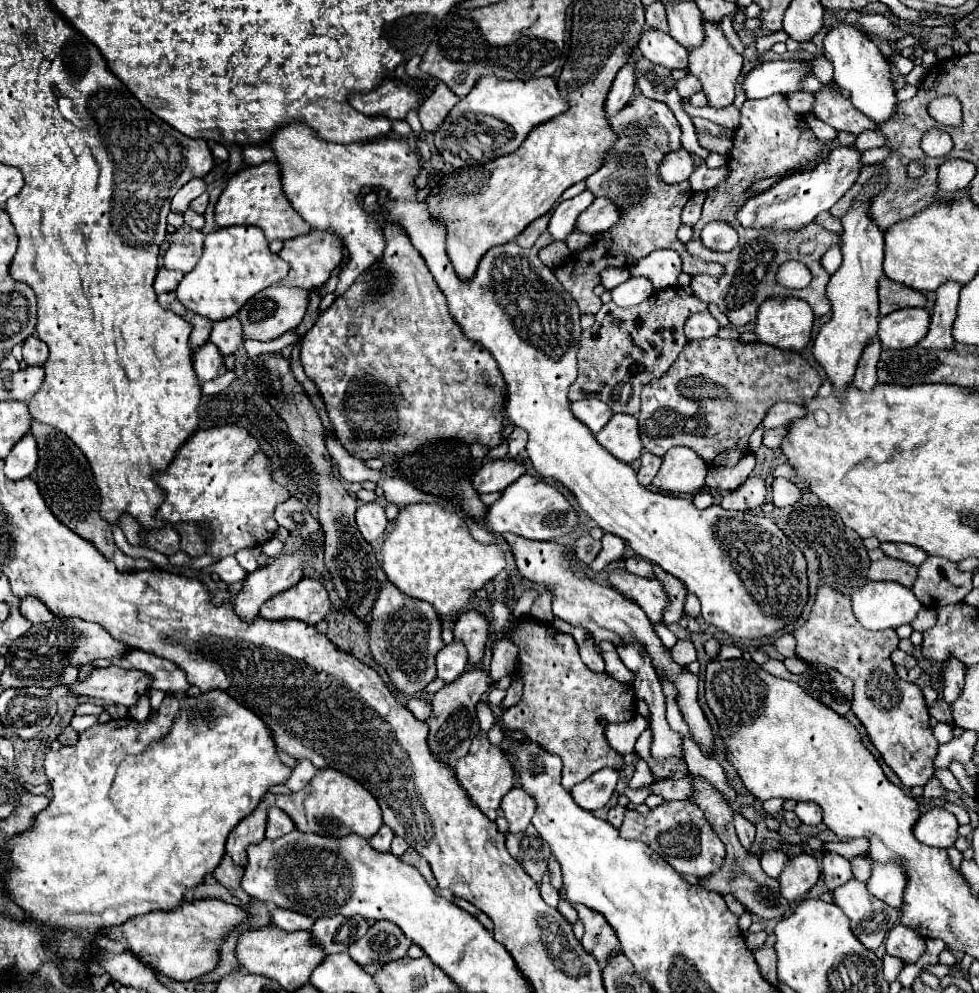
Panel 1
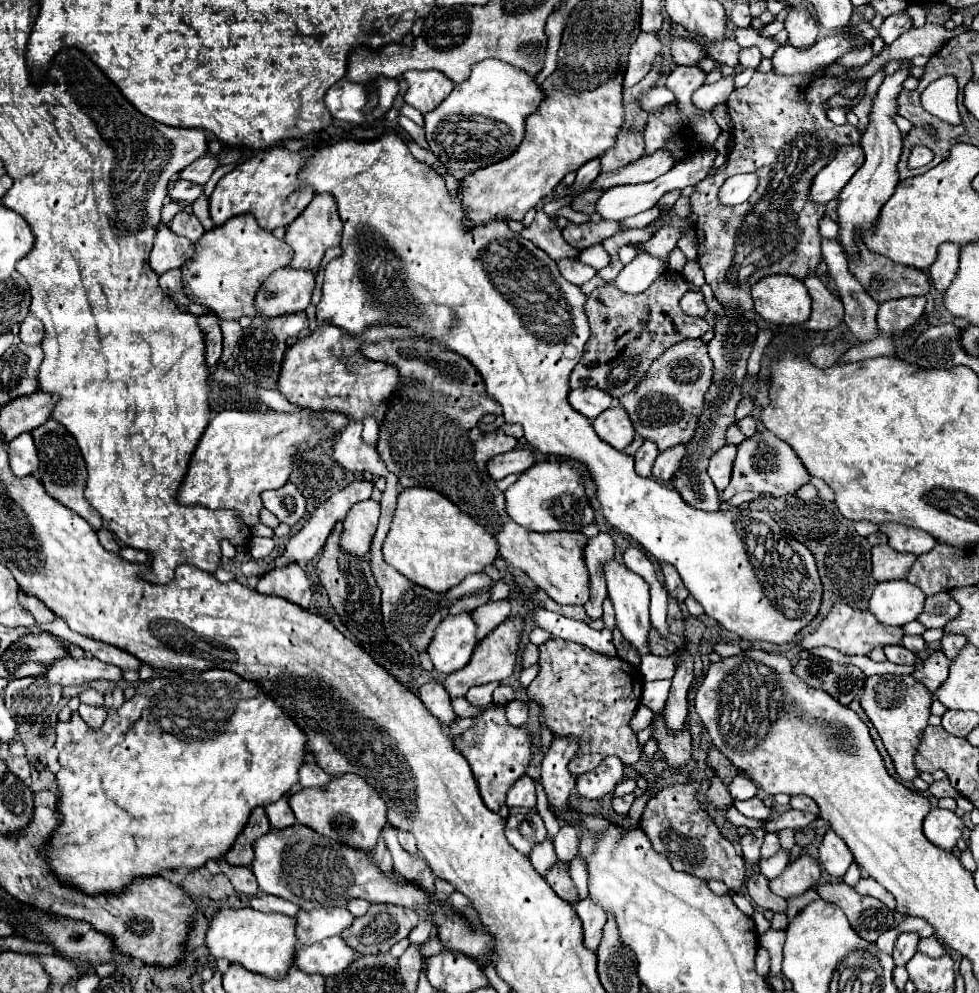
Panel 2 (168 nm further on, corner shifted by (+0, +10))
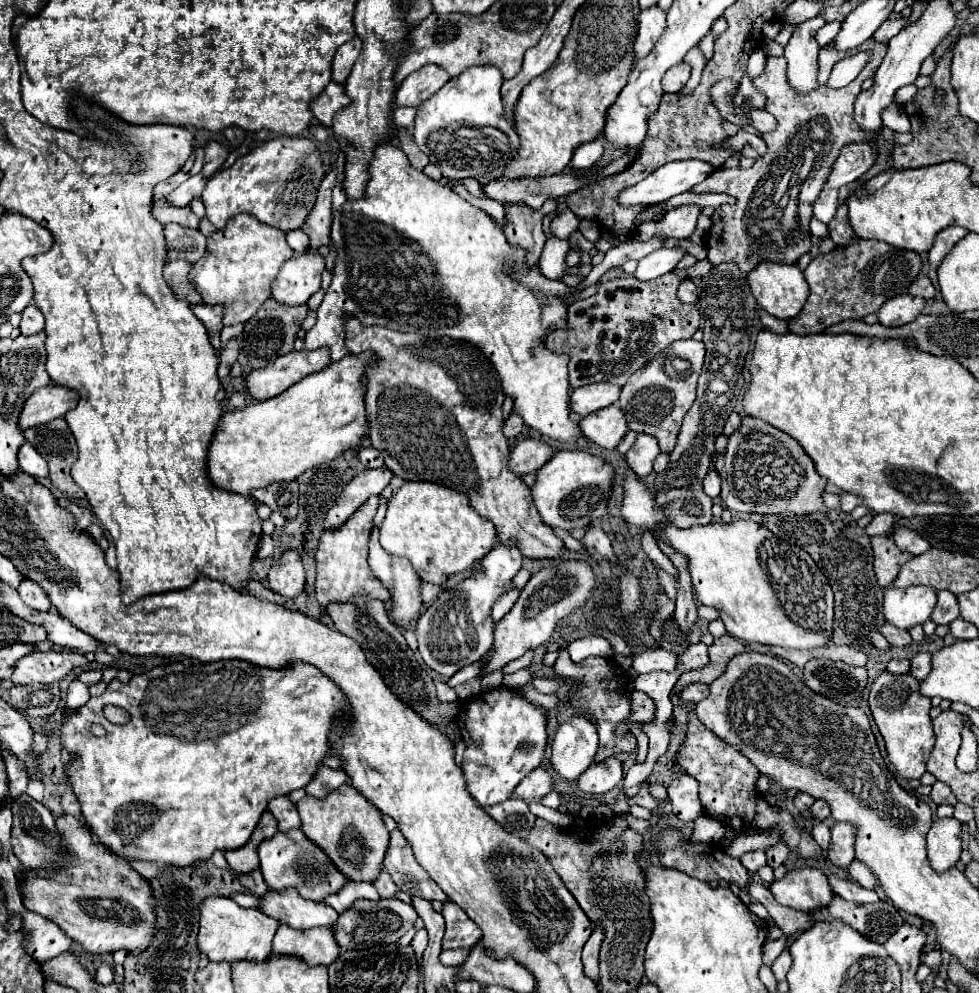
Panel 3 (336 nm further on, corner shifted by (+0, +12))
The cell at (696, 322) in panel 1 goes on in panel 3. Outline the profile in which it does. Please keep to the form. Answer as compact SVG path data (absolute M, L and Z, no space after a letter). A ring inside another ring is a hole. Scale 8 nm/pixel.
M684 280L678 288L678 298L686 304L694 304L698 300L698 288L692 284L692 280Z

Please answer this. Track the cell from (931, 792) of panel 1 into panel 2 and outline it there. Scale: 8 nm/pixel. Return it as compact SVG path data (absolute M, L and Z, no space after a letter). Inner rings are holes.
M940 780L940 782L934 782L932 786L930 786L930 794L932 796L936 796L936 798L946 798L946 796L950 796L950 798L958 798L958 792L956 792L956 788L948 782L948 780Z

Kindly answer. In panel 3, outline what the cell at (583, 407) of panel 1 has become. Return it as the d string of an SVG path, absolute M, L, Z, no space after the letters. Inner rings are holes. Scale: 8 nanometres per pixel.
M606 382L588 384L588 386L580 386L580 388L572 390L570 408L572 408L572 412L576 412L584 418L600 408L614 404L618 398L620 398L620 388L614 384L606 384Z

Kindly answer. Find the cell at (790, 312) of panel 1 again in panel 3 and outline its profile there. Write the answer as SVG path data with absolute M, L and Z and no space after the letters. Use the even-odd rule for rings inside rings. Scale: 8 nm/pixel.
M760 264L750 272L748 284L758 306L780 320L798 316L810 294L802 270L786 264Z

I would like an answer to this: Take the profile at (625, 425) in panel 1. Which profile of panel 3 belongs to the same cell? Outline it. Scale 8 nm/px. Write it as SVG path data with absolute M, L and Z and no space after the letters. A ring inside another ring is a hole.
M614 404L582 418L580 428L588 440L608 450L614 450L628 432L624 412Z

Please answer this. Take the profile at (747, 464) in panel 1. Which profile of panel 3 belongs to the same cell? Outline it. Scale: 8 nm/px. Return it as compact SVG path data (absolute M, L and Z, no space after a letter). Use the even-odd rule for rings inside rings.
M710 470L706 480L704 480L704 492L710 496L710 498L718 498L720 496L720 488L722 488L722 478L716 470Z

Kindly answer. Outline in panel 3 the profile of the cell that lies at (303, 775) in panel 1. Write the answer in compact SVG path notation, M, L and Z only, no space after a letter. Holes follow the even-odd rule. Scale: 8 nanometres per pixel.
M320 766L314 774L314 780L306 786L306 792L310 796L322 798L322 796L326 796L328 792L332 792L334 788L338 788L346 782L348 782L348 778L346 778L344 770L332 770L328 766Z

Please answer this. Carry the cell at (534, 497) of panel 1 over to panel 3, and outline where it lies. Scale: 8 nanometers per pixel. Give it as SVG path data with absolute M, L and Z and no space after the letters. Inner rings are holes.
M560 450L536 472L536 482L530 488L532 502L544 524L562 530L584 528L606 514L610 478L612 468L598 456L582 450Z

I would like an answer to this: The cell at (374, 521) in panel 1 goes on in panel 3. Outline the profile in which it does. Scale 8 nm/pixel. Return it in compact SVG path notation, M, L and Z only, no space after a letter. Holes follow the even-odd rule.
M370 496L350 520L338 532L322 532L316 550L316 598L322 606L330 602L350 600L354 594L366 594L370 598L388 600L386 588L372 576L368 566L368 538L372 532L372 520L378 510L378 496Z

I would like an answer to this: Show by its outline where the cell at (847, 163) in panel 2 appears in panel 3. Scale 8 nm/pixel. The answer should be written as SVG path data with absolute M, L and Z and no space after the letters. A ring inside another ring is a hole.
M866 142L850 144L842 148L838 160L832 166L832 172L824 184L826 190L840 190L846 184L856 182L866 170L876 162L876 152Z

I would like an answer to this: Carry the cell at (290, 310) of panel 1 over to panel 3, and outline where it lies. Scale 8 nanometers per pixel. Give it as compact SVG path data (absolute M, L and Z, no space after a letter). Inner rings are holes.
M304 252L290 258L272 282L270 298L284 306L306 304L312 294L320 290L320 274L324 258L318 252Z

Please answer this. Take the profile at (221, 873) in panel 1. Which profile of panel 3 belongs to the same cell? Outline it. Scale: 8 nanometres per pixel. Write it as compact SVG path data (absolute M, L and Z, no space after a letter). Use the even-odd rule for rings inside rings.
M252 870L252 872L248 872L248 874L238 874L236 876L252 894L258 894L258 896L262 896L262 894L266 894L268 892L268 888L266 888L266 882L262 880L262 874L260 874L260 870Z

